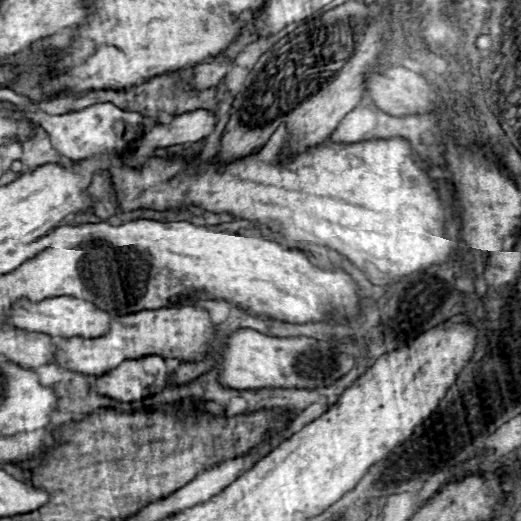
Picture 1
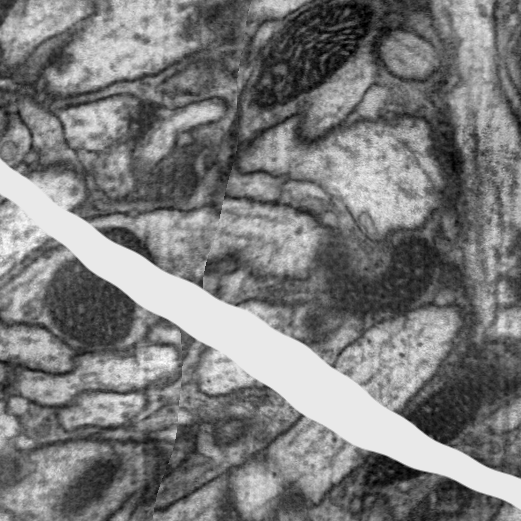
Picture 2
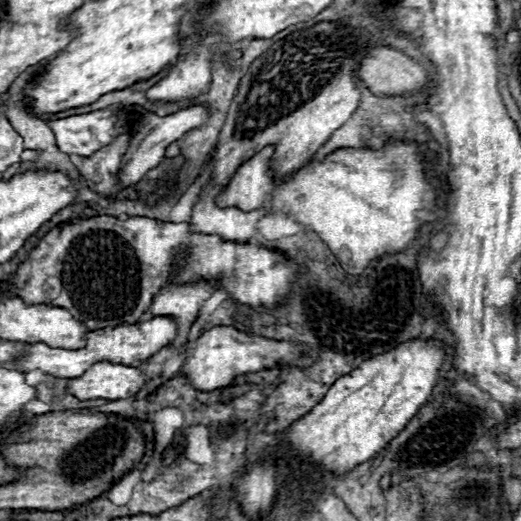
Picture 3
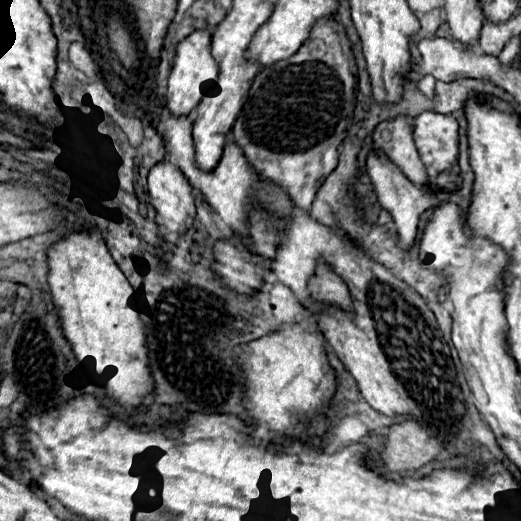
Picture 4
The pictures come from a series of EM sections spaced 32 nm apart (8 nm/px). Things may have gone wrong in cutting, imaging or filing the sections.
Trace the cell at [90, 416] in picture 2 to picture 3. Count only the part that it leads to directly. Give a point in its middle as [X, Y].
[101, 381]

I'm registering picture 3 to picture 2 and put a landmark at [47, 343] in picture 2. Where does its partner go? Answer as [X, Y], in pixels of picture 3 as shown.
[66, 322]

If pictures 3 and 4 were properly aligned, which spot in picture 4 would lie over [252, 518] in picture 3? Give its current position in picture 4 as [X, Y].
[34, 164]

